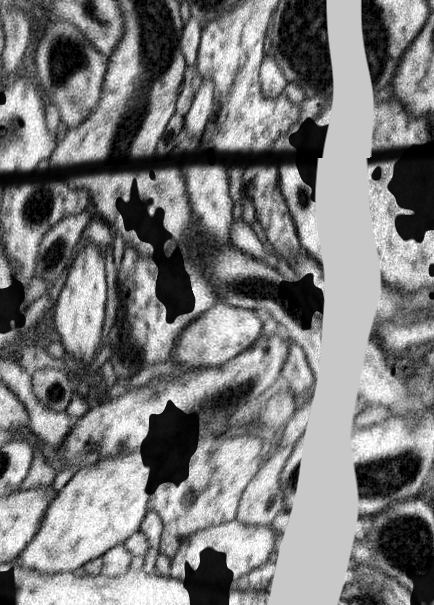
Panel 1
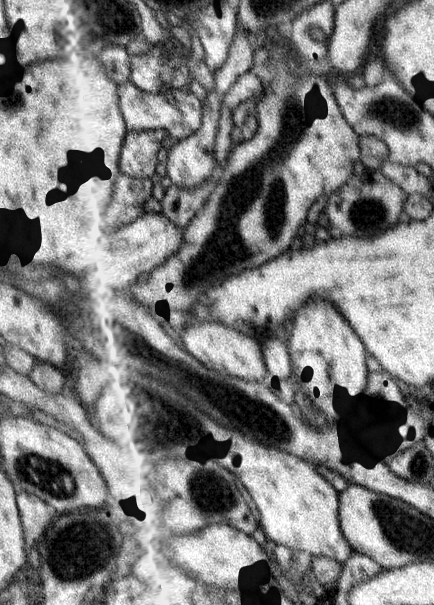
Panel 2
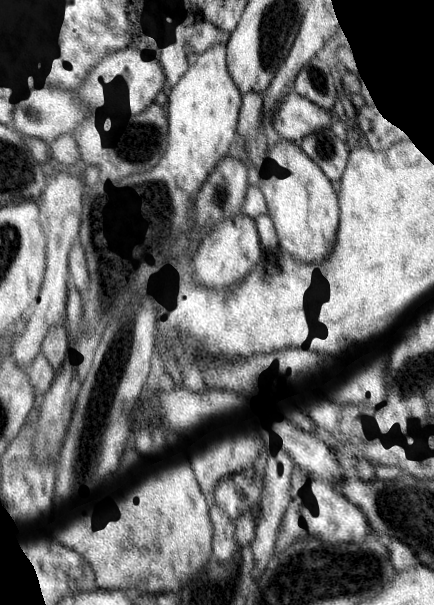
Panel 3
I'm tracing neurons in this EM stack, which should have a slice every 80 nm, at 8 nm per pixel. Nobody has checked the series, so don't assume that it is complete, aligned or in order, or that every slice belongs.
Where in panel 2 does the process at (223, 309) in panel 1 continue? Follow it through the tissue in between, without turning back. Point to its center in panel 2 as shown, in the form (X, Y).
(223, 350)

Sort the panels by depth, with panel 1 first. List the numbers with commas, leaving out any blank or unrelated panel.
1, 2, 3

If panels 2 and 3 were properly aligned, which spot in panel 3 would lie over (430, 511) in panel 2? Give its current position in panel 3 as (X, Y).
(306, 30)

